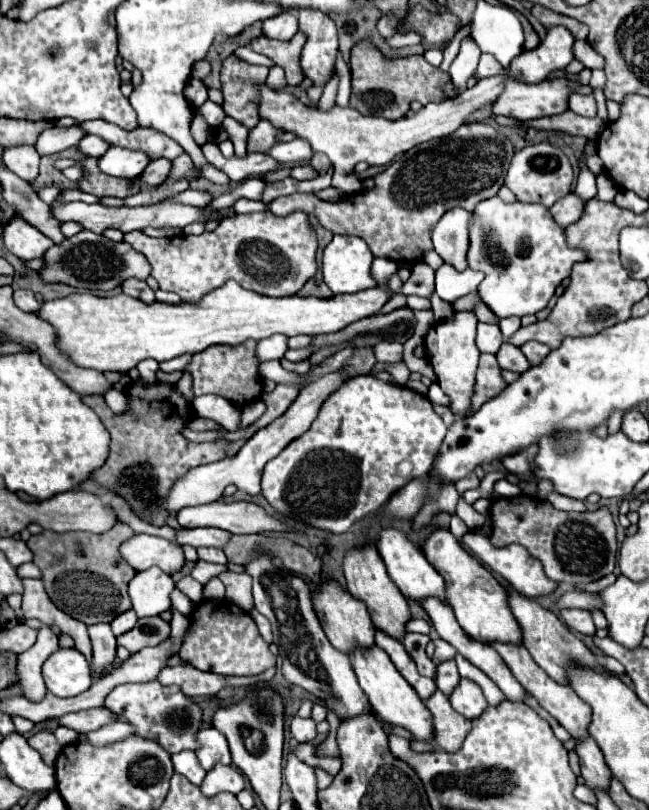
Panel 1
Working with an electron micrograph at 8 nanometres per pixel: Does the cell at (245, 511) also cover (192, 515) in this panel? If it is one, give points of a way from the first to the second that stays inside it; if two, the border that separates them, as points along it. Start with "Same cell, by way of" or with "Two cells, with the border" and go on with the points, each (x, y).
Same cell, by way of (218, 510)

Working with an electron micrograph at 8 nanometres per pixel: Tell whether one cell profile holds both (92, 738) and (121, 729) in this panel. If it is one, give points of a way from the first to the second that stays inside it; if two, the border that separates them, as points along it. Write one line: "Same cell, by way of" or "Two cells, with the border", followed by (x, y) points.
Same cell, by way of (106, 735)

